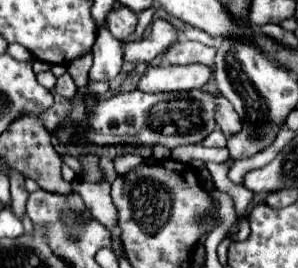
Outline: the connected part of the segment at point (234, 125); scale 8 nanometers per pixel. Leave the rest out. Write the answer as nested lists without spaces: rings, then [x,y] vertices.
[[[210,81],[206,87],[206,91],[214,93],[216,95],[216,103],[218,103],[218,111],[216,111],[216,123],[218,127],[226,133],[226,135],[232,135],[232,133],[238,133],[242,129],[242,123],[240,123],[240,117],[236,115],[234,107],[230,105],[230,101],[226,97],[220,95],[220,91],[216,89],[214,81]]]

